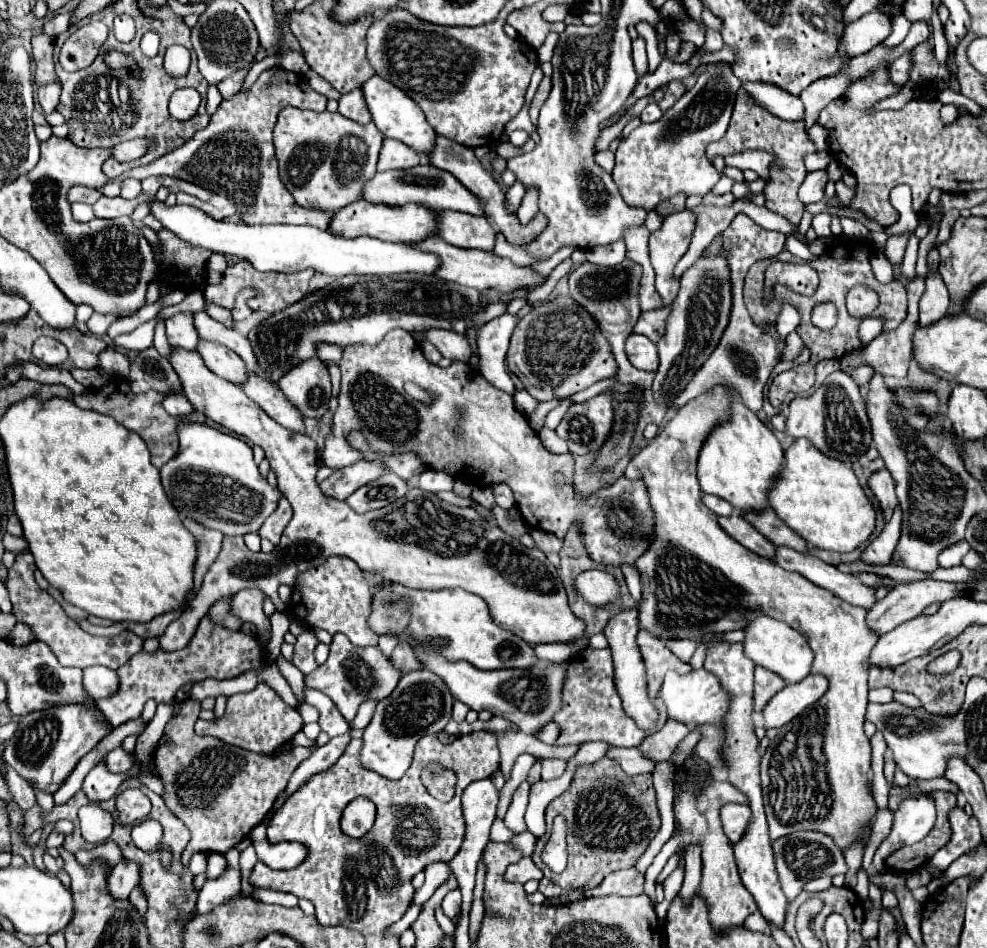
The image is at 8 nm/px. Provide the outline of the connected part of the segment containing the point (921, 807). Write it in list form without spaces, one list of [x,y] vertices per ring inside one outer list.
[[[920,796],[920,798],[910,798],[900,804],[900,808],[894,812],[894,824],[890,834],[882,840],[874,854],[874,868],[884,874],[886,872],[886,856],[892,854],[894,850],[920,842],[934,826],[936,820],[936,808],[932,798]]]

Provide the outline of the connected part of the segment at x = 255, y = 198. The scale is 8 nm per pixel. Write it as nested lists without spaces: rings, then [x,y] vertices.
[[[270,68],[260,74],[248,92],[238,92],[230,100],[222,100],[216,114],[210,118],[210,124],[196,132],[186,144],[170,154],[164,154],[148,166],[138,166],[118,176],[116,180],[104,184],[100,192],[116,198],[120,196],[120,182],[128,176],[144,180],[154,174],[166,174],[198,184],[206,190],[224,190],[224,194],[240,210],[240,216],[246,224],[310,224],[326,230],[334,212],[310,210],[294,202],[278,178],[278,162],[272,144],[272,130],[282,108],[294,106],[300,110],[322,112],[326,110],[326,102],[326,96],[312,90],[302,74]]]

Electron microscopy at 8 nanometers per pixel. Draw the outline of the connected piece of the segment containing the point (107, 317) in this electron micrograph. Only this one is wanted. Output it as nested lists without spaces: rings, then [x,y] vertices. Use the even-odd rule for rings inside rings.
[[[94,312],[92,318],[88,320],[88,330],[96,336],[104,336],[114,320],[118,320],[116,314],[98,314],[98,312]]]

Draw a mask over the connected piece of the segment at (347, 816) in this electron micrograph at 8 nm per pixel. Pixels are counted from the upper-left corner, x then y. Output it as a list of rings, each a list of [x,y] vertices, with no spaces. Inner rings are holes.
[[[356,798],[342,812],[342,832],[352,838],[364,836],[372,828],[374,818],[376,818],[374,802],[370,802],[368,798]]]

